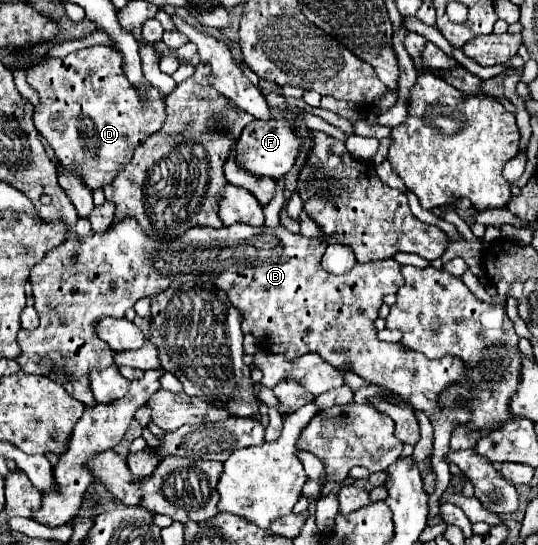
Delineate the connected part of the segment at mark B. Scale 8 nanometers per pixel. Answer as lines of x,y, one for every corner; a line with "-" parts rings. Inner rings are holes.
124,218
122,222
118,222
116,226
112,226
106,234
94,234
94,232
90,232
90,234
84,236
80,242
76,242
76,240
66,240
66,242
60,244
58,248
46,252
46,256
32,268
32,272
30,272
30,284
32,284
32,294
34,294
34,308
36,308
36,312
40,314
40,326
38,326
36,330
32,330
32,332
28,332
28,330
20,330
20,332
18,332
18,346
22,348
22,354
20,354
16,360
18,360
20,368
22,368
22,372
48,376
48,378
52,378
54,382
58,382
70,396
74,396
76,400
80,400
82,404
94,406
96,400
94,400
94,396
92,396
92,392
90,392
90,388
88,388
88,372
90,372
92,368
108,368
108,366
114,362
114,360
112,360
112,348
110,348
104,340
100,340
100,338
96,336
96,324
98,324
98,320
102,320
102,318
106,318
106,316
122,318
124,312
126,312
128,308
132,308
140,298
152,296
152,294
156,294
158,290
168,288
168,284
174,282
174,278
176,278
178,282
186,282
186,280
192,280
192,278
208,280
208,282
212,282
216,288
224,290
224,292
228,294
232,306
240,310
240,314
242,314
242,332
244,332
244,334
252,334
252,336
256,336
258,342
264,342
264,344
270,344
270,346
272,346
272,348
266,348
266,350
272,350
274,354
284,354
288,360
296,360
298,356
310,354
310,352
312,352
312,354
320,354
320,356
324,356
324,360
330,362
332,366
336,366
336,368
338,368
338,366
340,366
340,368
346,366
346,368
350,368
352,372
356,372
358,376
362,376
366,382
376,382
376,384
382,384
382,386
390,388
392,392
396,392
396,394
400,394
404,400
408,400
414,408
418,408
418,410
422,410
422,412
428,414
428,418
430,418
430,422
432,422
432,426
434,426
434,452
432,452
430,462
432,462
432,468
434,468
434,472
436,472
436,488
434,488
434,492
430,494
430,500
428,500
428,508
430,508
430,516
428,516
428,518
432,520
432,518
436,518
436,516
440,514
440,496
444,496
446,488
450,486
450,478
452,478
450,466
444,462
444,456
446,456
446,452
450,450
450,432
452,432
454,426
466,424
466,422
470,420
470,414
468,414
464,408
440,408
440,406
438,406
438,396
440,396
440,392
442,392
444,388
448,388
450,384
460,382
460,380
464,378
464,364
462,364
460,358
454,358
454,356
444,356
444,358
440,358
440,360
430,360
430,358
426,358
426,356
422,356
422,354
418,354
418,352
408,350
408,348
402,346
400,342
398,342
398,344
390,344
390,342
380,342
380,340
376,338
376,328
372,326
372,322
378,318
378,308
382,306
382,298
384,298
386,294
396,294
398,288
404,284
402,272
400,272
402,266
400,266
394,258
388,258
388,260
382,260
382,262
368,262
368,264
360,264
360,262
358,262
348,274
334,276
334,274
328,274
326,270
320,268
320,258
322,258
322,254
324,254
324,244
322,244
318,238
308,238
308,236
302,236
302,234
292,234
292,232
290,232
288,228
284,228
282,224
276,226
276,228
266,228
266,226
254,228
254,226
246,226
246,224
234,224
234,226
220,228
220,230
212,230
212,228
190,228
190,230
186,232
186,236
182,236
182,238
178,238
178,240
152,240
152,238
148,238
148,236
140,230
140,226
138,226
136,220

